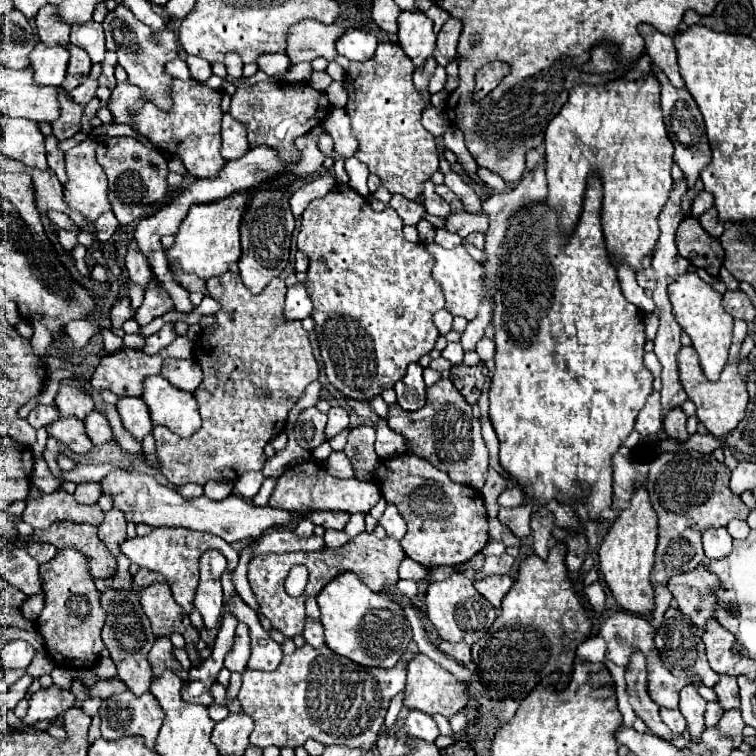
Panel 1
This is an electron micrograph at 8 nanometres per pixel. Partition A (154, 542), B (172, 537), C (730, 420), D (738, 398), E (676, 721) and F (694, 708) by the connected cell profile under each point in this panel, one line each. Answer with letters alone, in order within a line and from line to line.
A B
C D
E
F

